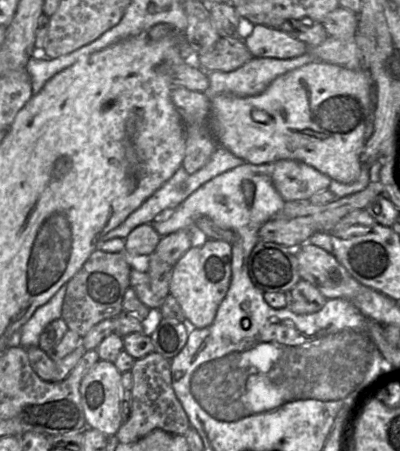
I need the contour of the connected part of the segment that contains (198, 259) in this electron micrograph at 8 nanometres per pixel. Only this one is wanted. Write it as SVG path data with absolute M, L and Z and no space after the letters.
M195 238L195 244L173 266L169 293L177 300L191 328L202 329L213 323L231 283L231 264L231 244L214 239L198 241Z

